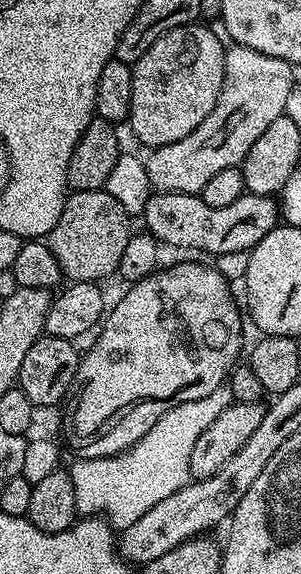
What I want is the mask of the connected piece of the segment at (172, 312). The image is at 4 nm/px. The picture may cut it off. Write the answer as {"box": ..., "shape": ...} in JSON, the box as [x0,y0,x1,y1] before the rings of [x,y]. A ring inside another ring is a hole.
{"box":[65,262,243,458],"shape":[[[179,262],[176,266],[166,266],[156,270],[154,274],[145,276],[145,280],[130,283],[126,287],[123,299],[112,310],[110,307],[106,311],[102,321],[101,336],[93,344],[93,348],[89,348],[87,353],[80,357],[75,382],[71,386],[69,401],[66,403],[68,406],[67,408],[65,406],[65,438],[67,436],[67,442],[76,450],[74,452],[76,455],[85,458],[108,458],[123,453],[129,447],[135,446],[137,440],[141,440],[141,436],[145,436],[145,432],[149,432],[149,428],[153,428],[153,424],[157,424],[157,420],[161,420],[161,416],[169,412],[169,408],[185,404],[189,400],[201,400],[201,396],[209,396],[213,388],[224,385],[240,361],[239,349],[243,346],[243,318],[239,315],[239,306],[235,303],[234,296],[231,295],[232,283],[228,282],[225,276],[221,276],[221,272],[215,269],[214,265],[208,263],[206,266],[203,262]]]}

